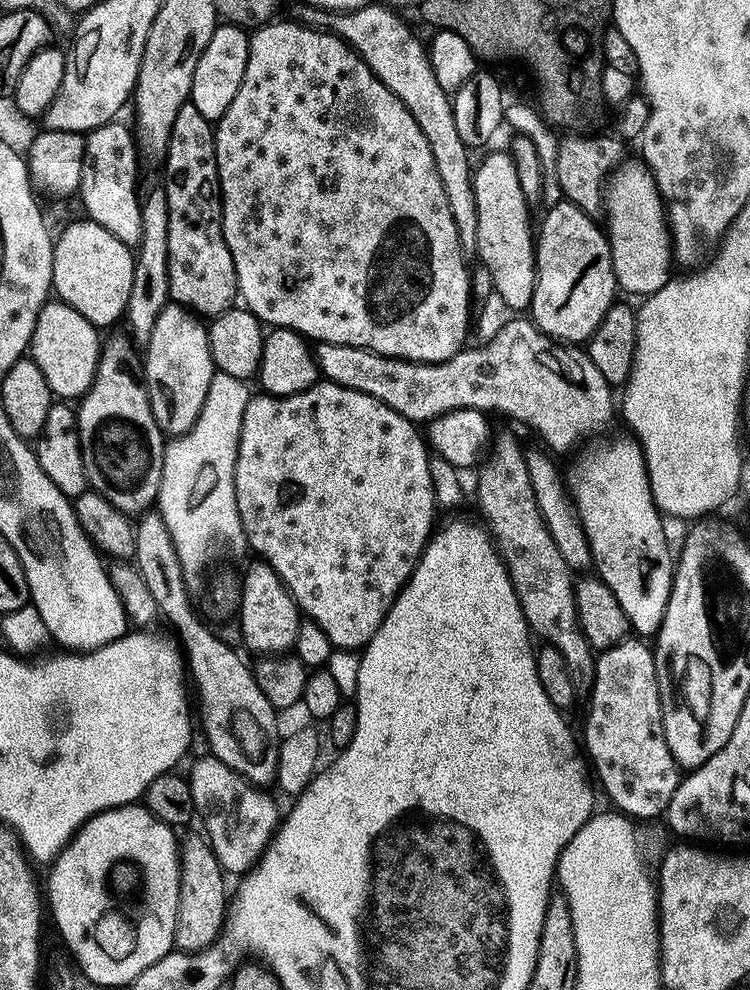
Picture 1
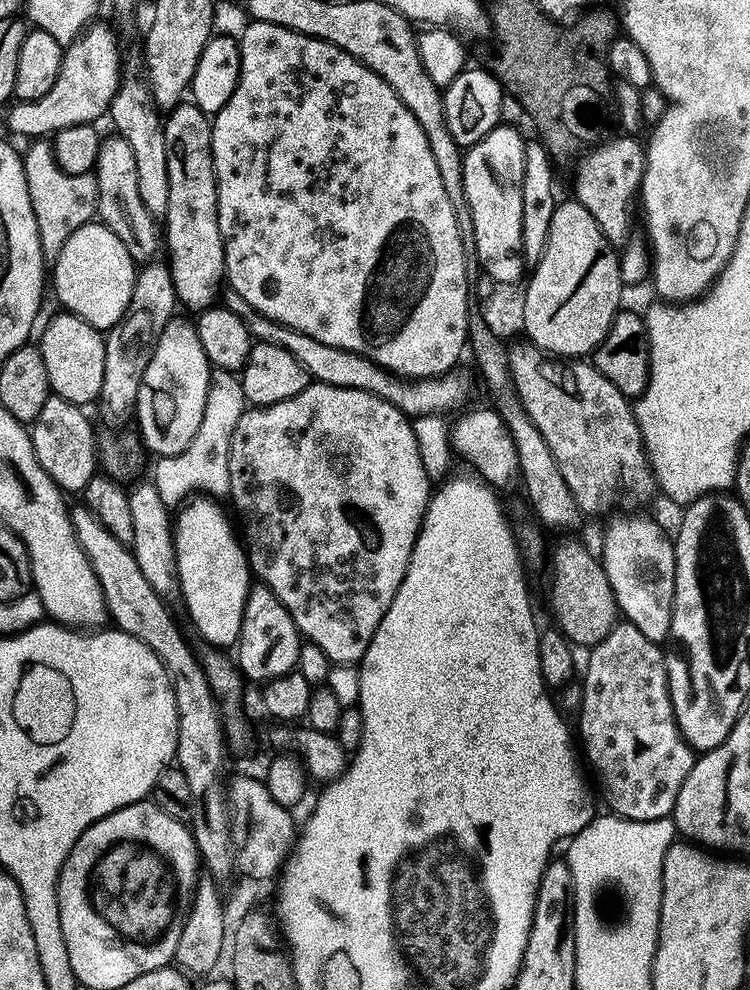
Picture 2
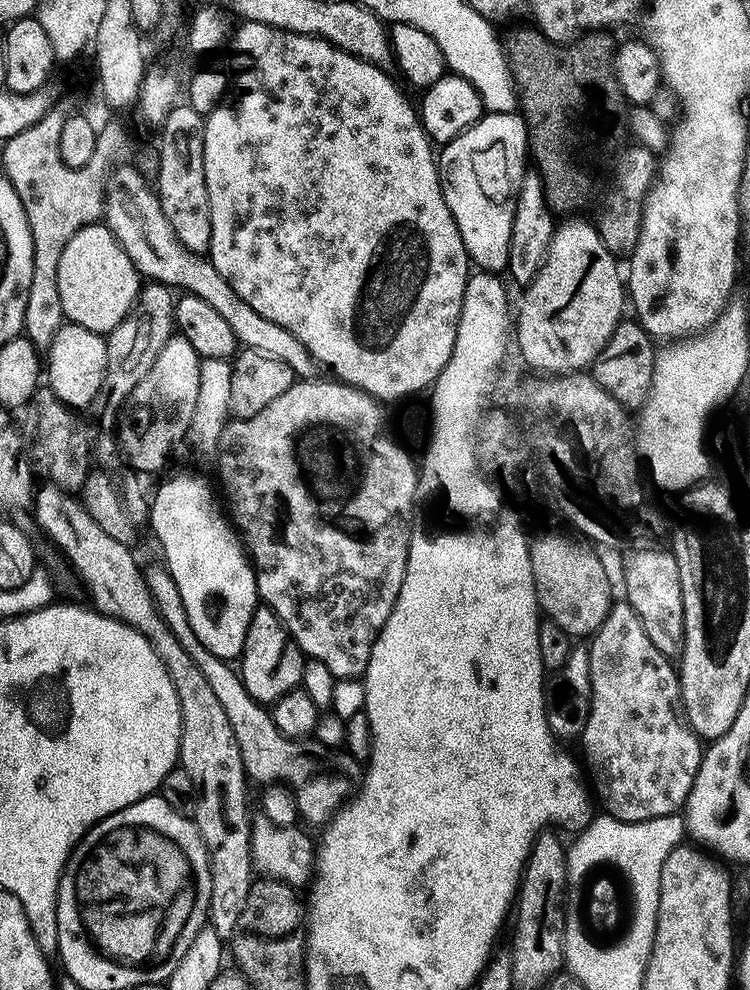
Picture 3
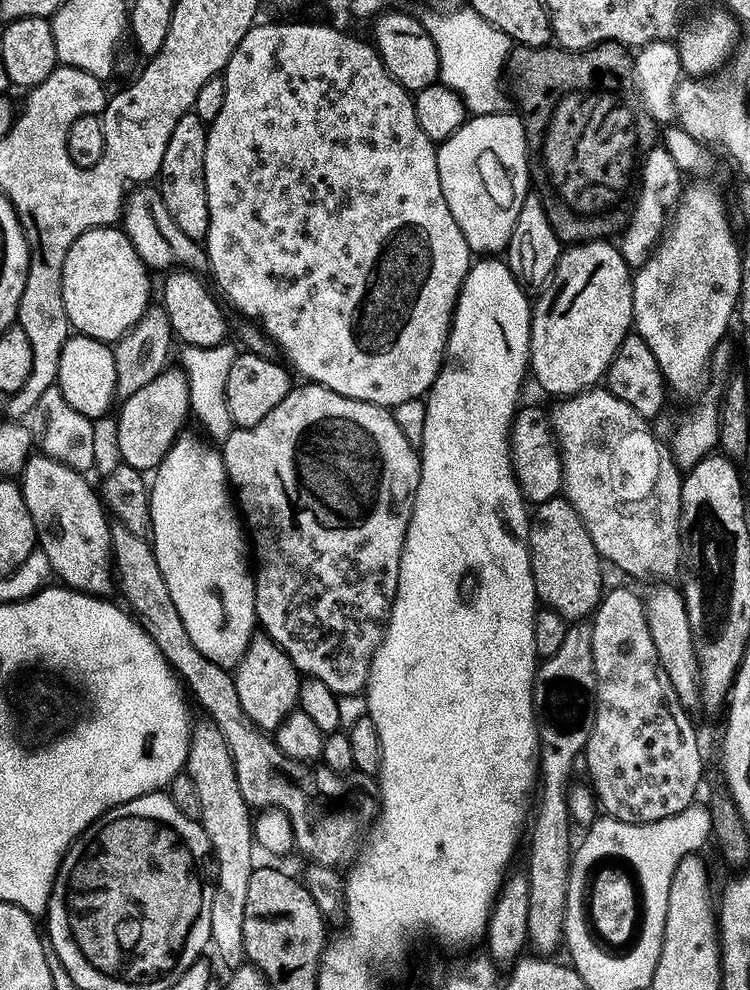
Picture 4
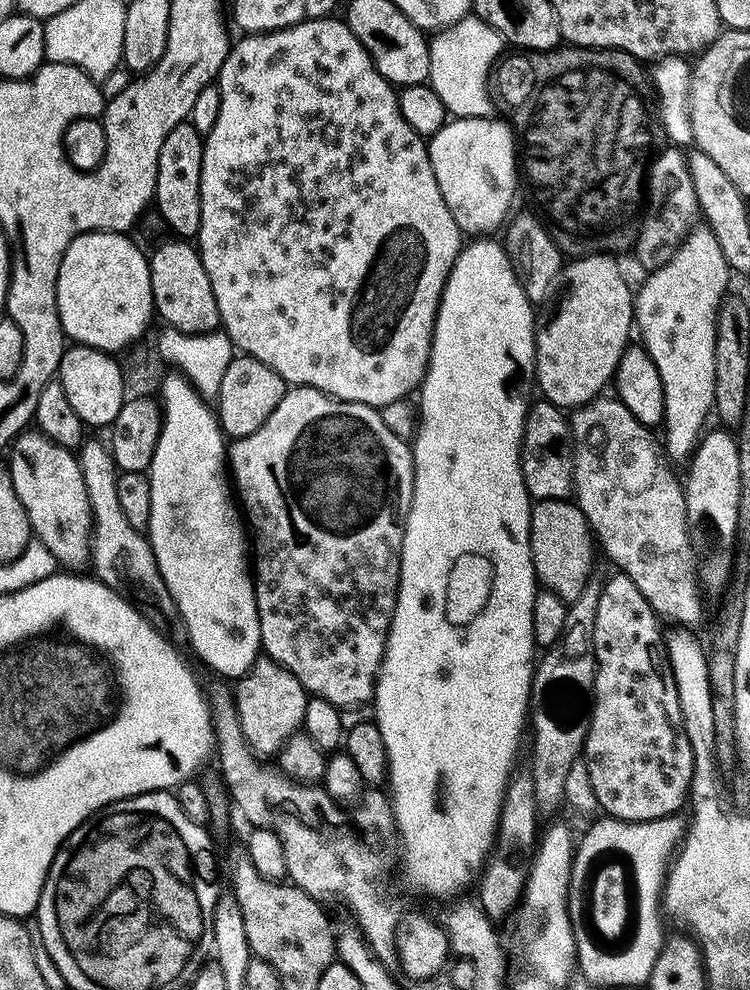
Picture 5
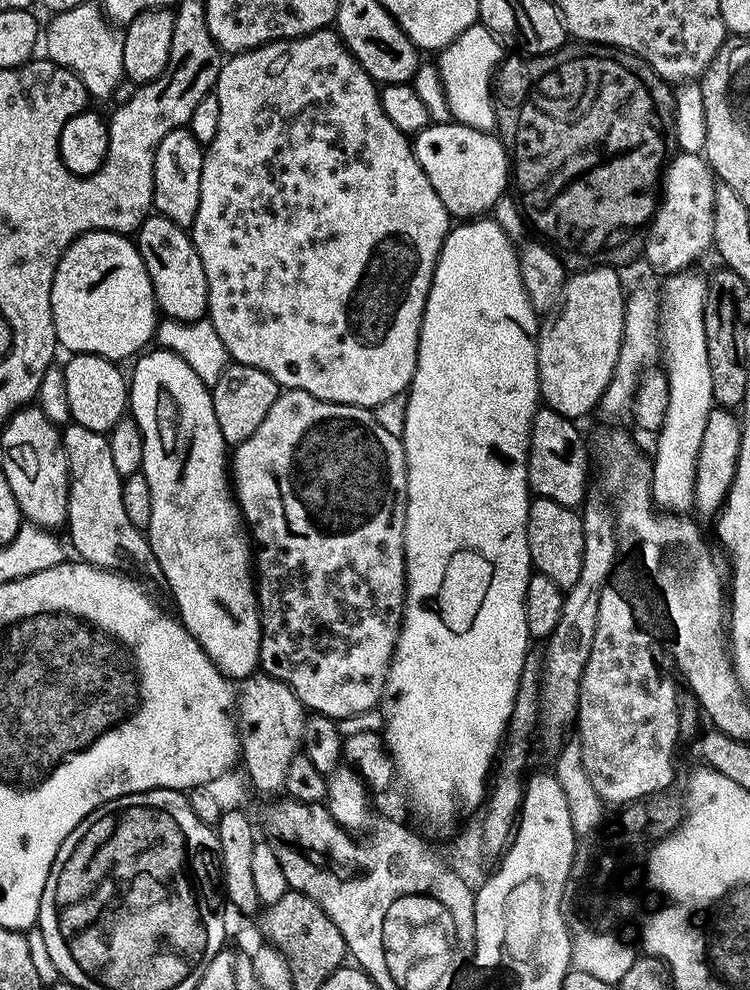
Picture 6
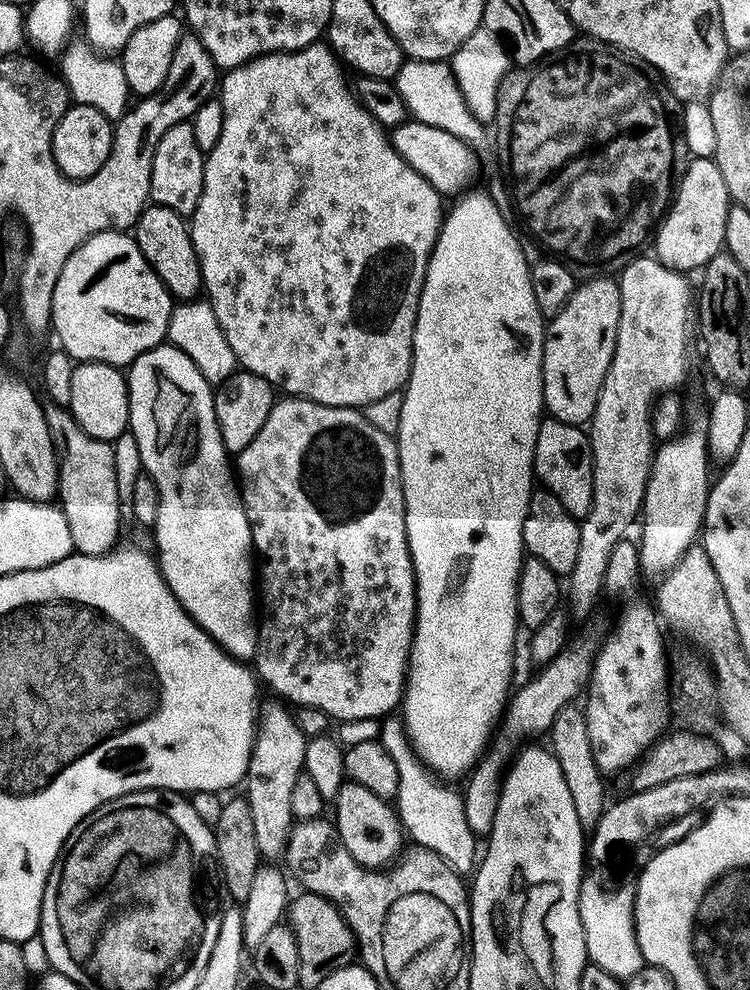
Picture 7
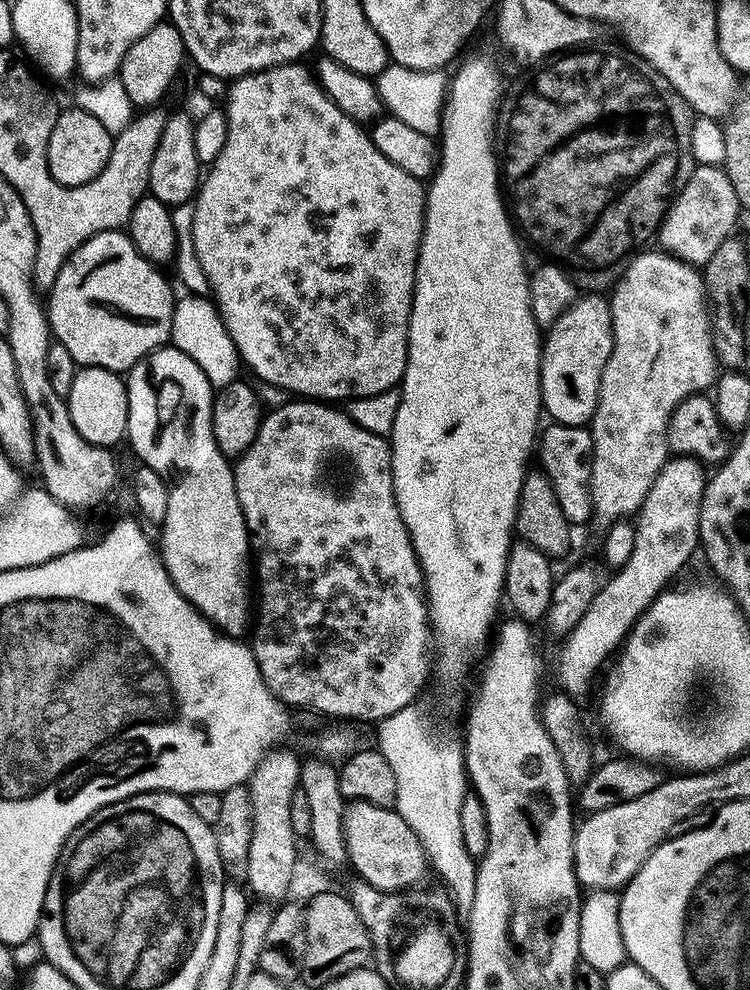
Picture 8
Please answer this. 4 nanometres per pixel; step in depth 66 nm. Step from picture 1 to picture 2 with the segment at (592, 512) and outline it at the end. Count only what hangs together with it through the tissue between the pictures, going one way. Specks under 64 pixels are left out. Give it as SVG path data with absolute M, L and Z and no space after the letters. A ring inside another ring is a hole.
M616 516L604 532L604 573L627 623L638 626L646 638L669 639L672 631L672 603L676 597L676 549L673 541L644 516Z

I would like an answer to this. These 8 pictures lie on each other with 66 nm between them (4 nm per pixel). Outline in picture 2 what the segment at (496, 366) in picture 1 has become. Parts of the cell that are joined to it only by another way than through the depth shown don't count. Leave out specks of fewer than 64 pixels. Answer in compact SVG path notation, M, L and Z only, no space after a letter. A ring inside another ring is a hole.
M228 290L225 293L225 296L224 293L222 296L223 307L231 310L257 341L265 340L290 350L290 354L294 354L294 358L308 371L309 377L313 381L339 388L366 390L370 394L381 396L382 399L390 402L399 412L403 412L409 418L436 413L447 414L446 412L451 408L458 407L468 396L468 380L464 376L459 376L459 371L453 370L444 372L441 376L425 376L423 378L393 376L386 369L377 366L372 360L367 360L365 356L359 356L356 352L347 352L334 346L326 346L298 330L266 318L261 312L255 312L236 292ZM513 343L508 354L512 386L516 389L530 422L537 427L538 433L545 439L546 446L550 448L550 454L558 464L580 511L589 514L598 511L599 508L610 507L616 500L616 487L619 484L624 492L633 492L640 498L648 497L650 492L644 487L648 483L653 483L652 465L648 463L644 439L640 437L640 427L636 422L636 414L629 397L623 396L618 386L614 386L610 378L603 376L595 364L552 359L541 352L535 344L523 343Z

